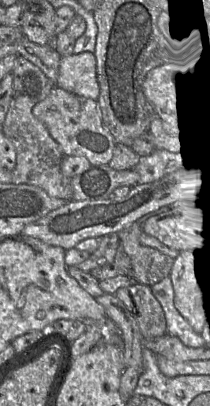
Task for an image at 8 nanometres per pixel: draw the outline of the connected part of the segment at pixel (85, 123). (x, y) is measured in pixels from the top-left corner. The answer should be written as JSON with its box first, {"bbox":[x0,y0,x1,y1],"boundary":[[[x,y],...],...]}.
{"bbox":[33,87,115,166],"boundary":[[[54,87],[33,108],[33,115],[44,124],[51,137],[59,144],[64,156],[85,157],[91,166],[108,165],[115,140],[105,128],[96,100],[81,97]]]}

